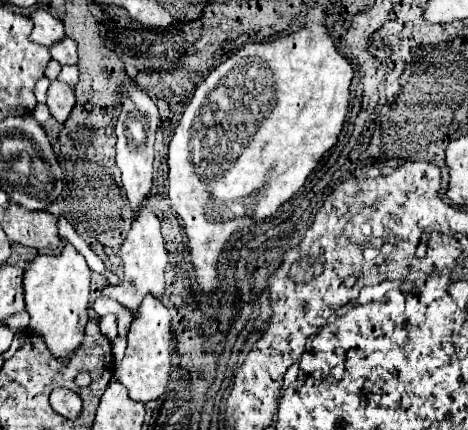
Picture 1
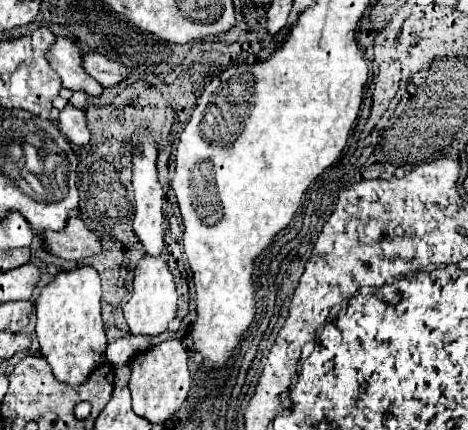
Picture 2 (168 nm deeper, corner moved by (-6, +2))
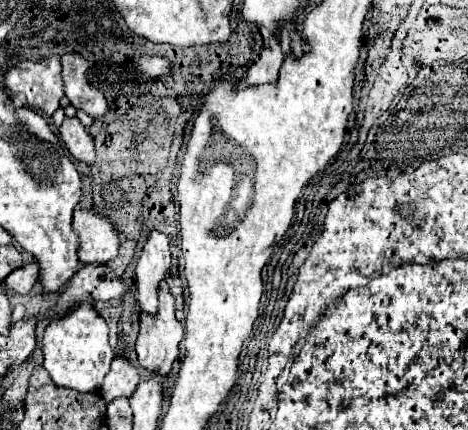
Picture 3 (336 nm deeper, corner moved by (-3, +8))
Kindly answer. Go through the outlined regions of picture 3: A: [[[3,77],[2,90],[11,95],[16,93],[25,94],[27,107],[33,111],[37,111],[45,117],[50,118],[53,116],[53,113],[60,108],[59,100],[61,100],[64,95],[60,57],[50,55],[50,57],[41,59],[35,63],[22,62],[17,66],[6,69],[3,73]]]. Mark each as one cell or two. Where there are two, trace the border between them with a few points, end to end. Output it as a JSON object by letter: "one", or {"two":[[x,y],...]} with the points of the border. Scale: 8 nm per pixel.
{"A":"one"}

